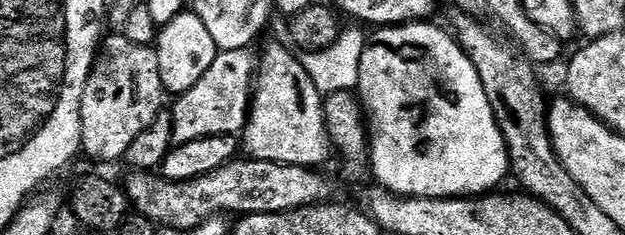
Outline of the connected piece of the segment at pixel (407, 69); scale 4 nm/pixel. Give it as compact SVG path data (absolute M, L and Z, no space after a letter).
M434 22L401 23L398 27L380 27L366 40L366 47L360 57L359 83L357 95L365 112L365 123L369 128L369 164L375 174L374 182L394 195L410 195L411 198L429 197L430 199L454 199L456 197L478 197L494 192L495 187L509 175L507 146L503 141L493 109L489 105L489 97L485 97L485 89L477 73L473 61L459 48L454 34L434 27Z

